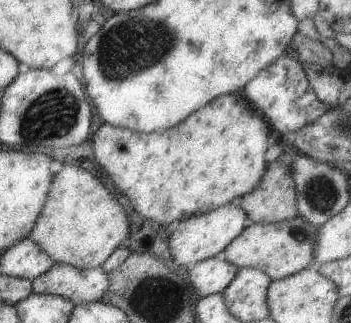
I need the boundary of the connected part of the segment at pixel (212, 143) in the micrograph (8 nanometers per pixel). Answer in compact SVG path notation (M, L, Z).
M227 94L213 98L209 104L205 104L205 108L191 112L183 122L163 132L137 134L99 122L99 128L95 128L87 146L91 148L91 160L95 160L95 164L107 172L117 190L121 190L121 196L127 196L131 206L135 206L143 218L169 226L173 220L183 222L191 216L213 212L219 206L231 204L233 198L243 198L259 188L261 178L267 172L263 154L269 148L269 128L271 126L265 122L265 118L253 110L247 100L243 100L239 94Z

